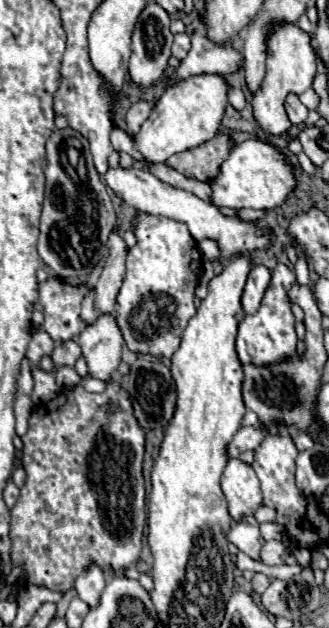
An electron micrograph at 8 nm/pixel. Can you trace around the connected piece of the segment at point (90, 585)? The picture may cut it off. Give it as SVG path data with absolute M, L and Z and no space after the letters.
M92 565L76 579L76 593L88 607L96 607L104 585L104 571L98 565Z

